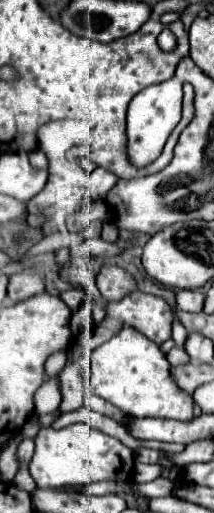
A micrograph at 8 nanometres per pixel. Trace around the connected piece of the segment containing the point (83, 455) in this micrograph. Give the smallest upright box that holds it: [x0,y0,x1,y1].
[29,424,135,488]

